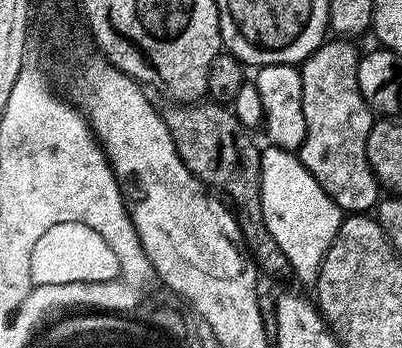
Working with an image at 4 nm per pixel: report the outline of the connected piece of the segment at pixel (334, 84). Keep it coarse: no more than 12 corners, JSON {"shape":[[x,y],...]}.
{"shape":[[356,43],[300,65],[301,164],[345,214],[376,209]]}

